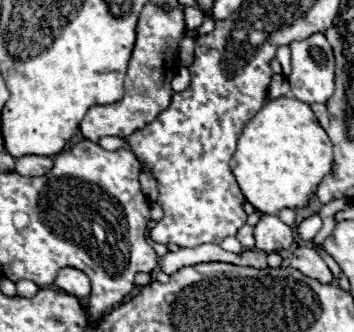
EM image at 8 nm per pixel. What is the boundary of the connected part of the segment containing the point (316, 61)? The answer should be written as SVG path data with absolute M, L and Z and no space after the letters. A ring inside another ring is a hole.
M312 34L306 40L290 44L290 50L292 50L292 72L288 76L288 82L294 98L306 104L328 102L328 98L334 94L334 54L324 34Z

